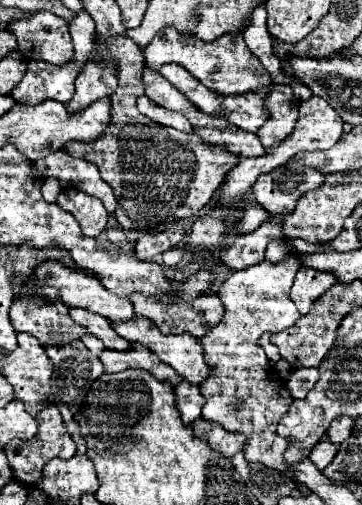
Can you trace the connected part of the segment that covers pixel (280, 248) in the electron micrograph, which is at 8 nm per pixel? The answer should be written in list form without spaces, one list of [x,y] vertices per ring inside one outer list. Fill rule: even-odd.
[[[274,240],[274,242],[268,244],[266,260],[270,260],[270,262],[280,262],[280,260],[284,260],[288,254],[290,254],[290,252],[288,252],[286,242],[284,242],[284,240]]]

